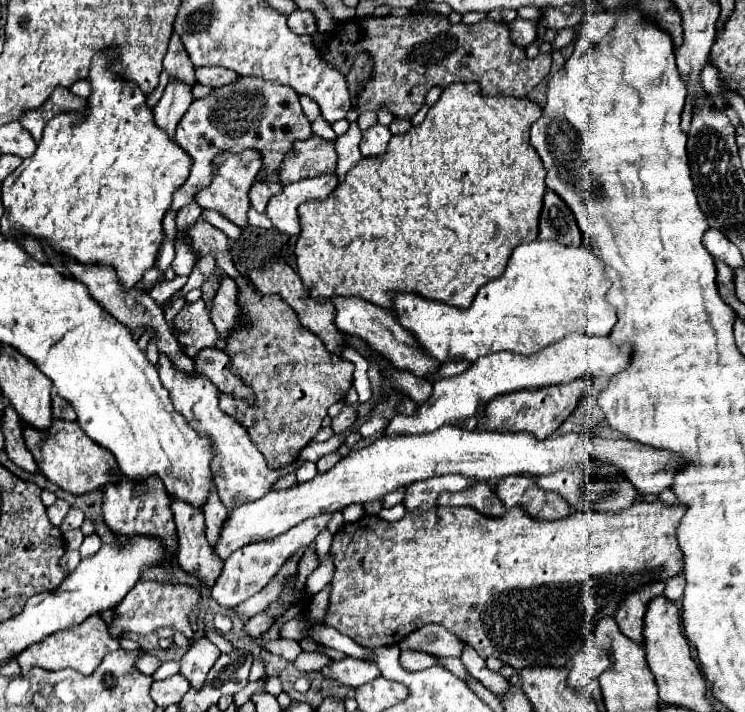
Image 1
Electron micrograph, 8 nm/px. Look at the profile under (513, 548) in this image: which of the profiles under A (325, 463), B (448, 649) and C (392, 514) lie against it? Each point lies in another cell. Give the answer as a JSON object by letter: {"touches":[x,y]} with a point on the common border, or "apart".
{"A":"apart","B":{"touches":[448,631]},"C":{"touches":[391,521]}}

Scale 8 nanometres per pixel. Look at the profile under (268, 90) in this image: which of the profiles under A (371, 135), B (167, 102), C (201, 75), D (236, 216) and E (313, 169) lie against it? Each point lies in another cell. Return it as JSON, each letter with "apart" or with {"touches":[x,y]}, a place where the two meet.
{"A":"apart","B":{"touches":[182,117]},"C":{"touches":[226,84]},"D":{"touches":[230,154]},"E":{"touches":[290,151]}}

